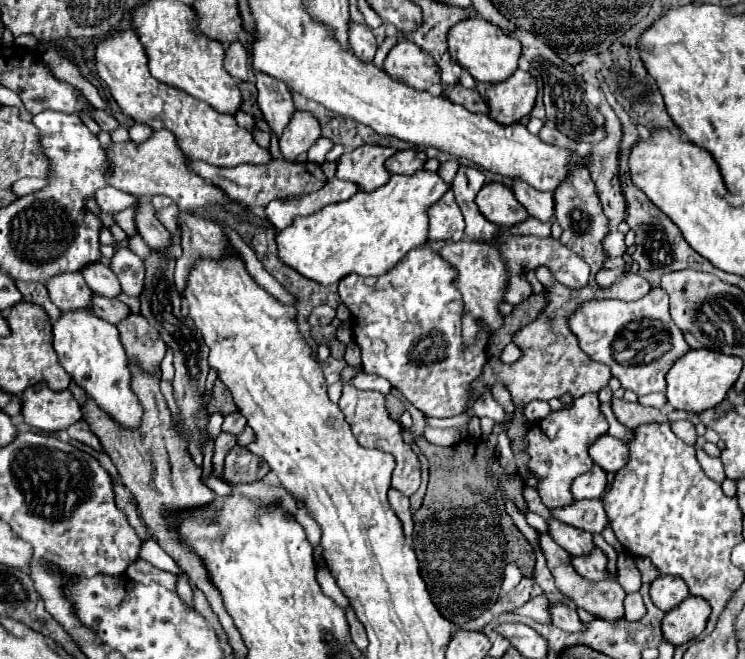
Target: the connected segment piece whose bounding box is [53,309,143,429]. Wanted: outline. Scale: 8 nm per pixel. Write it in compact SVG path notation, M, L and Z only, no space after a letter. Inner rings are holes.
M89 309L63 311L53 323L53 347L59 355L63 369L85 389L89 399L95 399L119 425L137 429L141 423L143 407L131 391L131 373L127 369L127 355L119 341L115 325L95 317Z

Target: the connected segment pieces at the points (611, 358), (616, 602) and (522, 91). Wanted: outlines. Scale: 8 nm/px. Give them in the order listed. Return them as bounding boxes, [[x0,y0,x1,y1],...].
[[569,289,691,395],[539,533,627,621],[475,69,537,125]]

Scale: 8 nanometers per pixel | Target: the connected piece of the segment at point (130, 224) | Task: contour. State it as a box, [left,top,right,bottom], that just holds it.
[113,209,137,235]

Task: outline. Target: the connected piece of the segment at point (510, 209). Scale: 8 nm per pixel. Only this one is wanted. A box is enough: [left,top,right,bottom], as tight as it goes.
[475,183,527,229]

